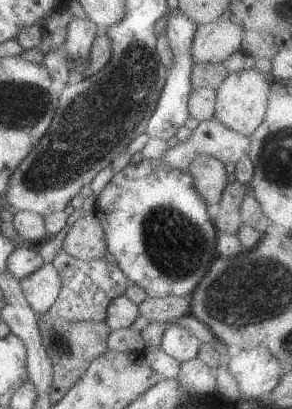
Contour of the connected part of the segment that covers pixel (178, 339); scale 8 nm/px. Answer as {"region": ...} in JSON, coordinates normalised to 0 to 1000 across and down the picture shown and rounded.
{"region":[[[616,792],[575,795],[551,829],[551,851],[616,888],[671,875],[692,841],[695,836]]]}

